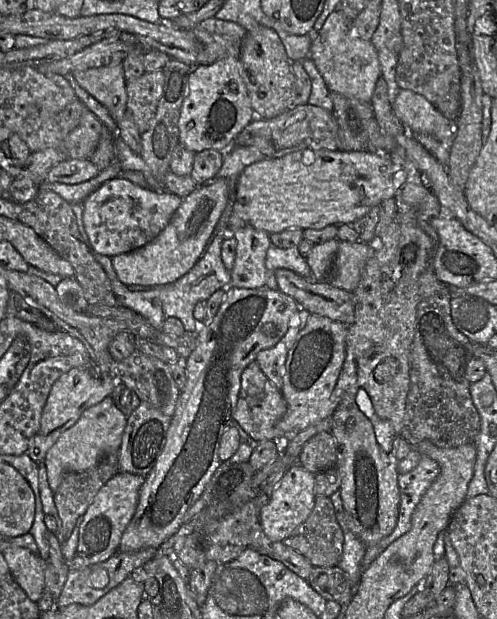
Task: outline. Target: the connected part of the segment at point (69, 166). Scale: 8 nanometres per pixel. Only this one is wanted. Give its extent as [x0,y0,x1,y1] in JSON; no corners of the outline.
[45,159,100,185]

